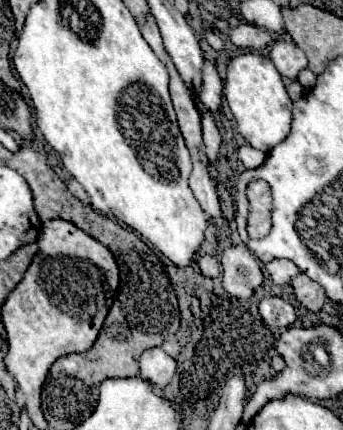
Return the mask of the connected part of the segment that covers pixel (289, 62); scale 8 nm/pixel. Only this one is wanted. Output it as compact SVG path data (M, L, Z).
M275 40L271 44L271 62L275 64L275 68L279 70L281 76L285 76L287 80L297 80L299 70L303 70L307 66L307 58L303 54L303 50L291 42L291 40Z

